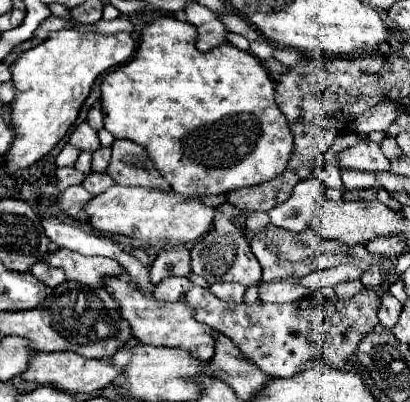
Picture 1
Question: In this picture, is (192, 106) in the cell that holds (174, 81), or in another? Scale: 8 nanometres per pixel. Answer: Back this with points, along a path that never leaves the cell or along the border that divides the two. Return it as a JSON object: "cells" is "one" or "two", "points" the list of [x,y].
{"cells":"one","points":[[183,96]]}

